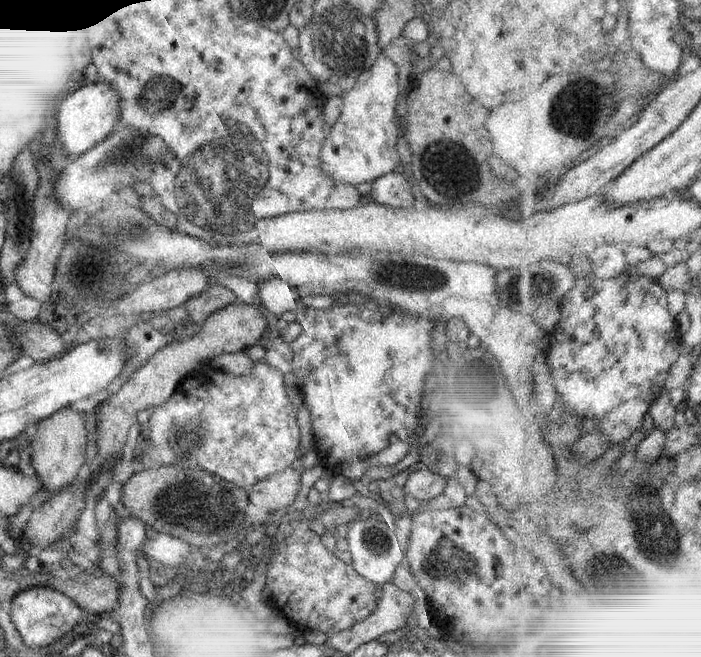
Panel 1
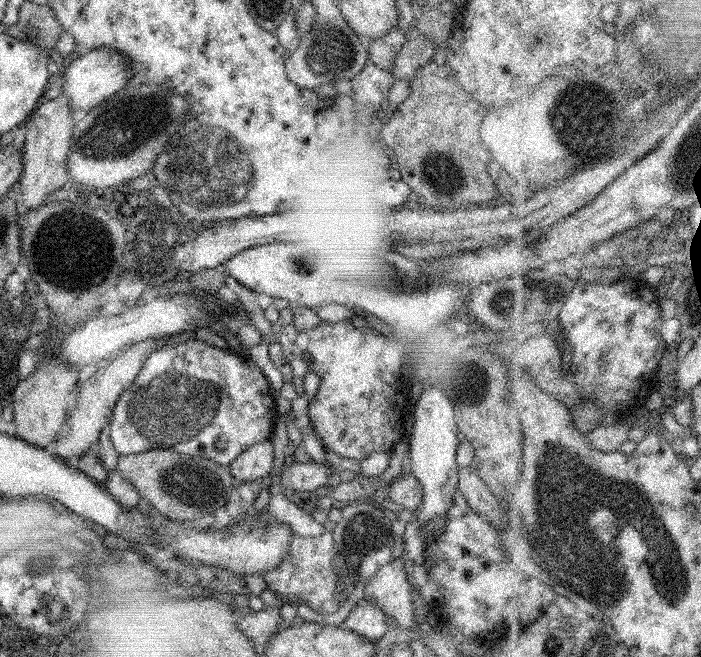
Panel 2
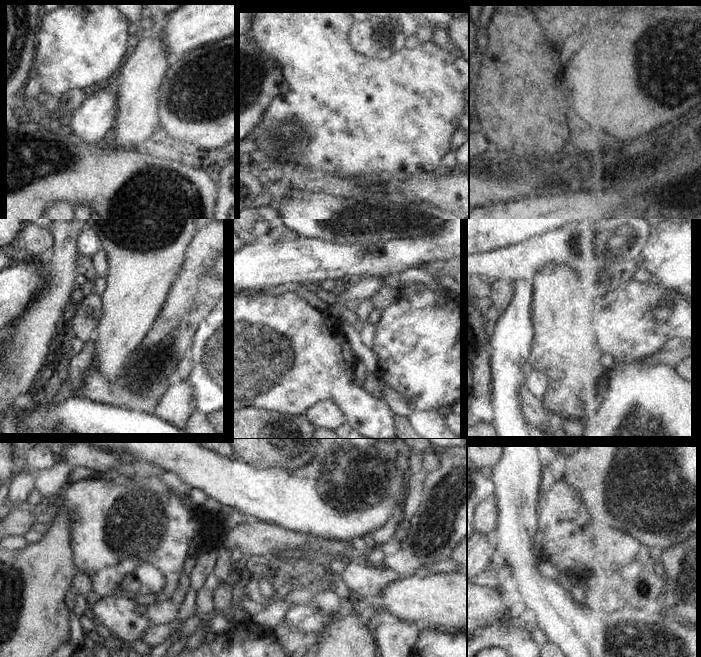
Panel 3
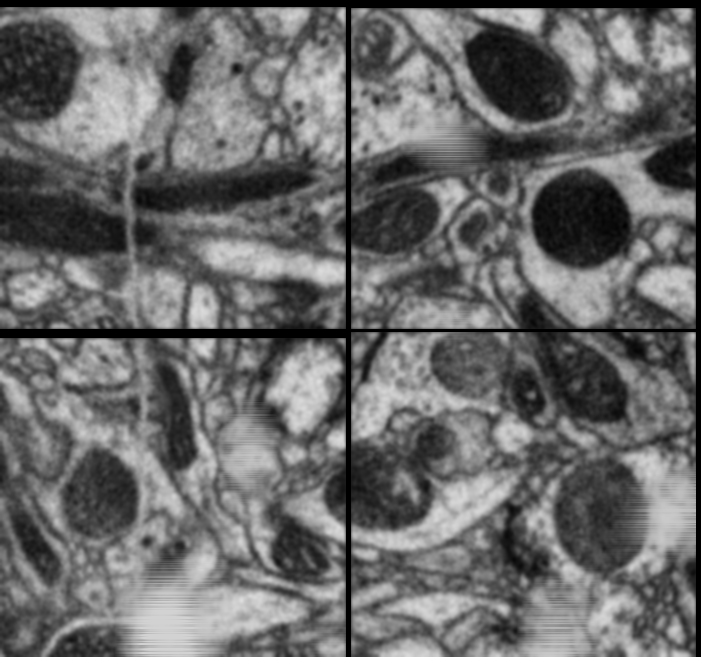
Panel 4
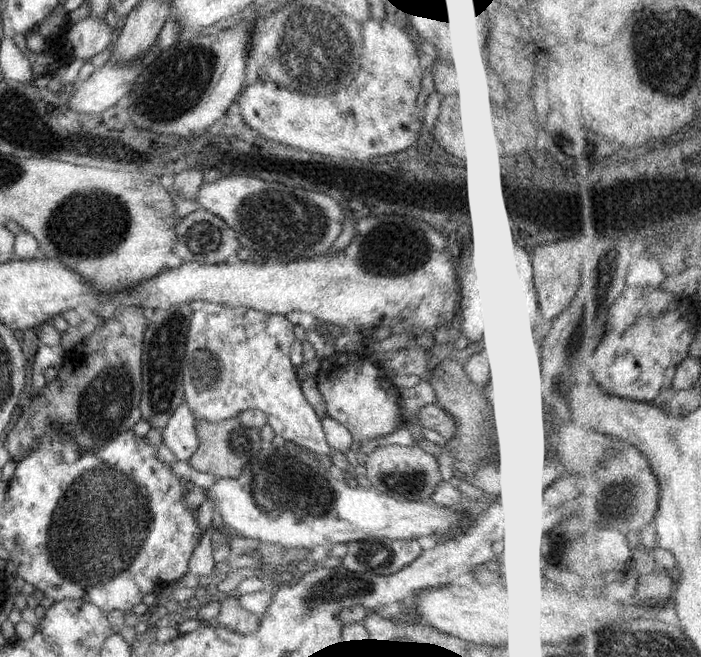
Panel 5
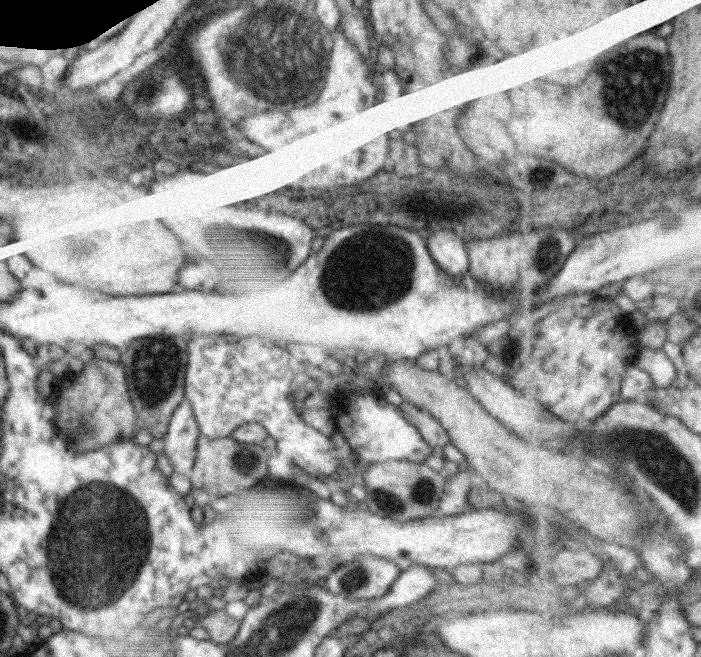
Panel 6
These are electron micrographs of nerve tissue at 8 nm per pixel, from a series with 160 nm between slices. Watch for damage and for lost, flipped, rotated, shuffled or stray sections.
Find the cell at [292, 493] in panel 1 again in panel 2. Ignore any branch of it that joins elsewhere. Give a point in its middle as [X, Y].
[253, 464]

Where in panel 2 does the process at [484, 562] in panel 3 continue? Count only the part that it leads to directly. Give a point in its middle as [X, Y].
[365, 618]

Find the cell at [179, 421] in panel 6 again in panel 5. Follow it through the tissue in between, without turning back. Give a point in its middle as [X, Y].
[180, 433]

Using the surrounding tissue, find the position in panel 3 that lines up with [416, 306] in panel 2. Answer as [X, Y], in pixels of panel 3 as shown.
[485, 253]

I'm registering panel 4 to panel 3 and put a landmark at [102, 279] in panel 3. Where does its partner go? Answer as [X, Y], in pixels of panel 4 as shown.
[623, 290]

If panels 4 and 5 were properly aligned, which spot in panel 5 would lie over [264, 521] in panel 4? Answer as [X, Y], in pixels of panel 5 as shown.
[404, 522]

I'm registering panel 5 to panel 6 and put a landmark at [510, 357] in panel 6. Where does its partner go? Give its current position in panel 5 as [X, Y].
[568, 339]

